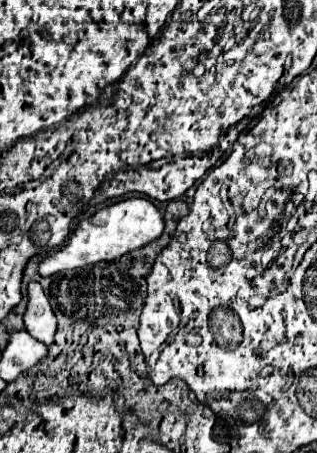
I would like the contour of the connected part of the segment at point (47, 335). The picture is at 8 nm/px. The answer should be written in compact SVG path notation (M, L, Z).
M29 283L27 287L29 303L25 311L25 329L45 345L51 345L55 341L57 333L57 317L49 305L49 299L43 293L43 287L39 283Z

